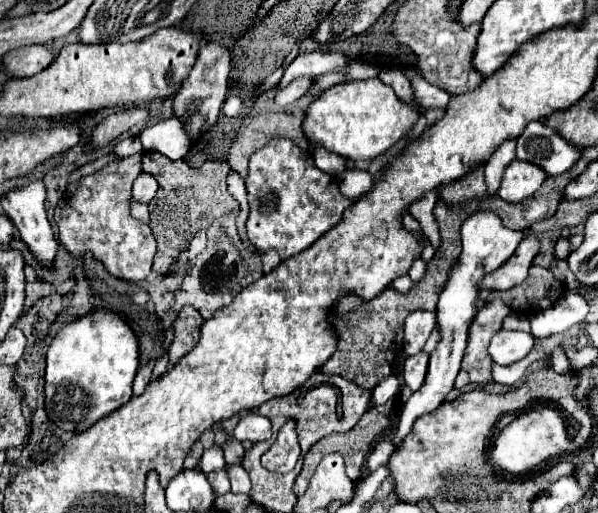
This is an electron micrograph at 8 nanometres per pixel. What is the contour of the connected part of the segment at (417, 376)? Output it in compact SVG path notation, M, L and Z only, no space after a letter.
M423 350L405 360L403 378L405 378L405 384L411 390L419 390L421 388L421 384L425 380L425 374L427 374L427 362L429 362L429 354L423 352Z

